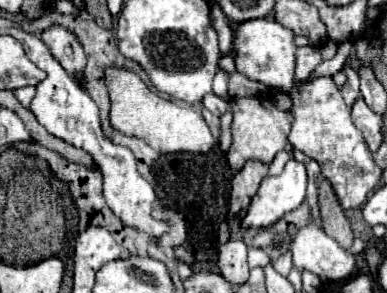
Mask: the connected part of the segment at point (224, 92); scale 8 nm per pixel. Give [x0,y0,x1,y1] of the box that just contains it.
[214,70,228,98]

